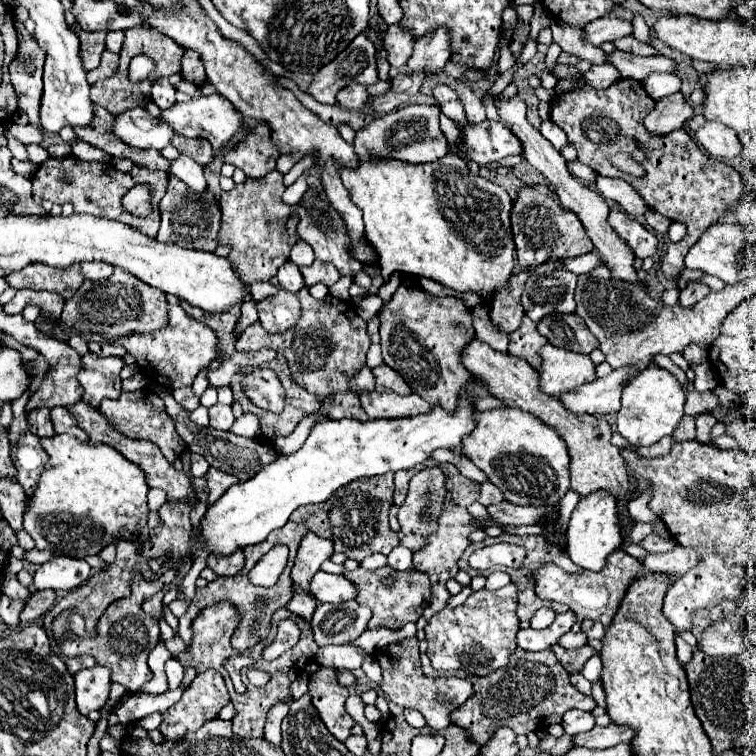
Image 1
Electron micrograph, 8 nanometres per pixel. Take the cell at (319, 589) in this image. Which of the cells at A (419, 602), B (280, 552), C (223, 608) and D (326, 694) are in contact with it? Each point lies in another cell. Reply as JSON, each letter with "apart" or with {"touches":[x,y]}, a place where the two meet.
{"A":{"touches":[352,584]},"B":"apart","C":"apart","D":"apart"}

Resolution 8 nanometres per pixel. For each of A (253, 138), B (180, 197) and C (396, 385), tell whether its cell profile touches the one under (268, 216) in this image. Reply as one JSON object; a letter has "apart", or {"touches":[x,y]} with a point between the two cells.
{"A":{"touches":[263,176]},"B":{"touches":[220,223]},"C":"apart"}

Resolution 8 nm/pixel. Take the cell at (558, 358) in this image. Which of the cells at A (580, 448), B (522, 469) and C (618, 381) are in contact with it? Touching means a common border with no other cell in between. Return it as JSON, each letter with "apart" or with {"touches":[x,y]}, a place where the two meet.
{"A":{"touches":[540,389]},"B":"apart","C":{"touches":[575,387]}}

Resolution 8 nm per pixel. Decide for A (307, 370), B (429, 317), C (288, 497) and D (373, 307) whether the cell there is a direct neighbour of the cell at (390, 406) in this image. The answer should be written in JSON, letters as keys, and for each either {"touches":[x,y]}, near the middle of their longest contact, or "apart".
{"A":{"touches":[363,408]},"B":{"touches":[422,398]},"C":{"touches":[402,417]},"D":"apart"}

